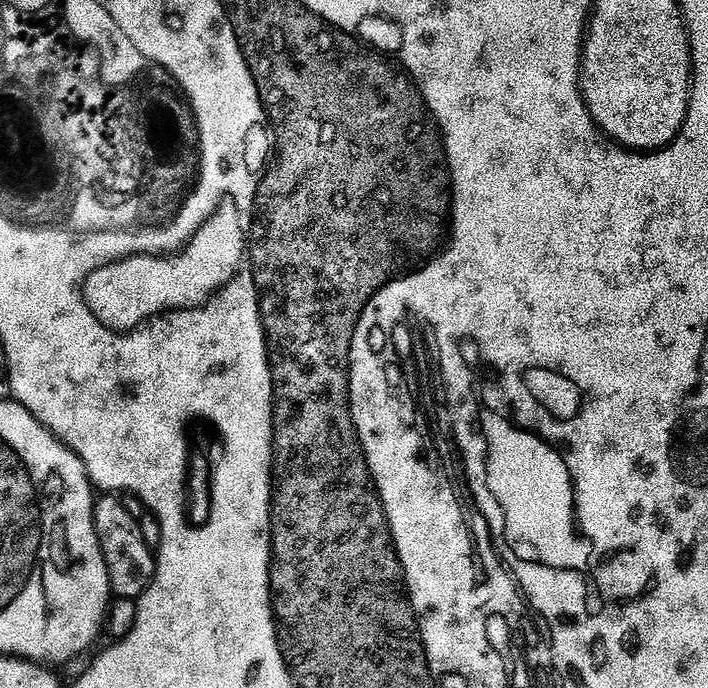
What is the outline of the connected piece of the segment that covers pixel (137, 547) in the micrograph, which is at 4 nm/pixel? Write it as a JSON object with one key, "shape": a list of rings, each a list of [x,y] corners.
{"shape":[[[104,494],[95,501],[92,513],[96,537],[104,555],[104,570],[110,592],[113,597],[121,596],[124,600],[139,601],[151,588],[156,580],[158,560],[154,548],[148,545],[144,537],[144,528],[136,521],[136,516],[123,504],[121,497],[116,494]]]}

